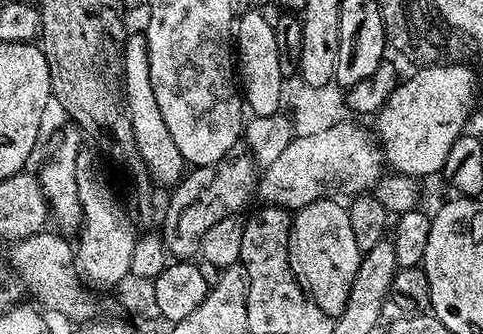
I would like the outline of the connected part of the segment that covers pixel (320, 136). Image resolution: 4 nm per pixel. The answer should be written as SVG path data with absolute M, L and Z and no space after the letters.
M347 120L333 128L311 136L296 136L286 146L278 159L263 169L257 181L257 199L263 205L278 206L295 212L322 198L335 196L355 196L373 189L384 174L383 151L375 135Z

